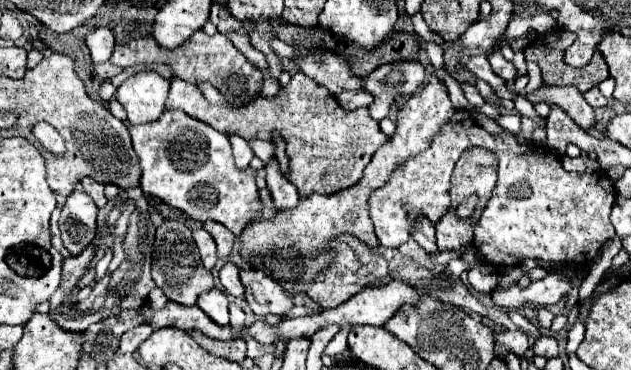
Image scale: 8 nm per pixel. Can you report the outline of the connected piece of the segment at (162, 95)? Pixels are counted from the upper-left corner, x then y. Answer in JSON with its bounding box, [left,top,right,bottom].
[116,71,170,125]

